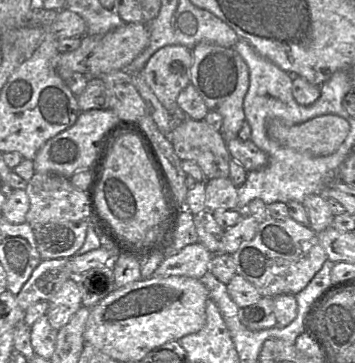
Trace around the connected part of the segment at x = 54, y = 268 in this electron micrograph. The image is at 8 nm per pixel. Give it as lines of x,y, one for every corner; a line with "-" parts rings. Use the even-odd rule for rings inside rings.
70,258
43,260
16,295
19,306
26,311
39,301
47,301
49,304
71,277

